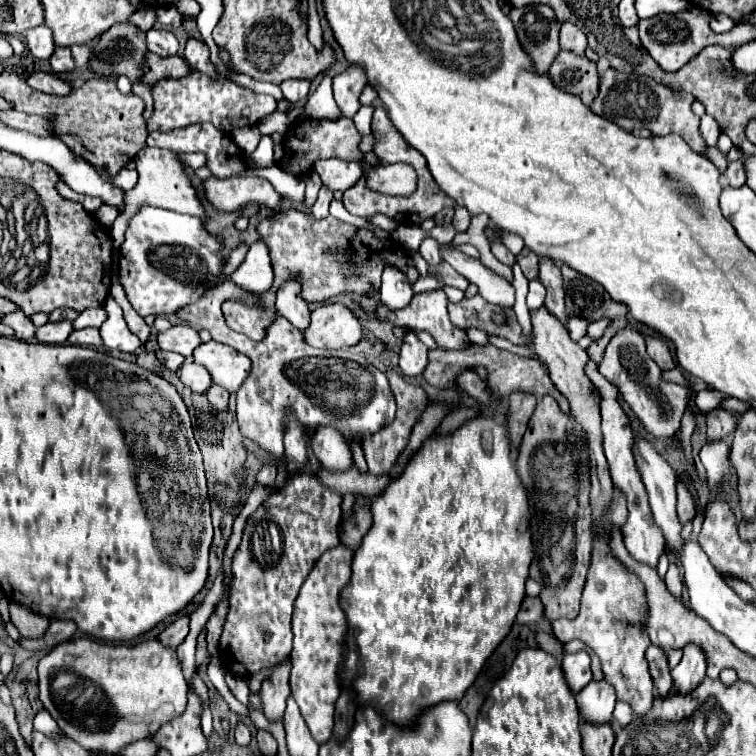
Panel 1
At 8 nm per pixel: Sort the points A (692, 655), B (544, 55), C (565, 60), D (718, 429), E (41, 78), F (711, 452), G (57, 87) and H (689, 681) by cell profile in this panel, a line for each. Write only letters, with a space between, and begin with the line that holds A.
A H
B
C
D
E G
F

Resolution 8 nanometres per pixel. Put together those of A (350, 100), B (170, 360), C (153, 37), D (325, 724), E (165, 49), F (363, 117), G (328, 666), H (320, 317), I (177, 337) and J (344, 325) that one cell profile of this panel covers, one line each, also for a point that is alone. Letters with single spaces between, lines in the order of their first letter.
A
B
C E
D G
F
H J
I

